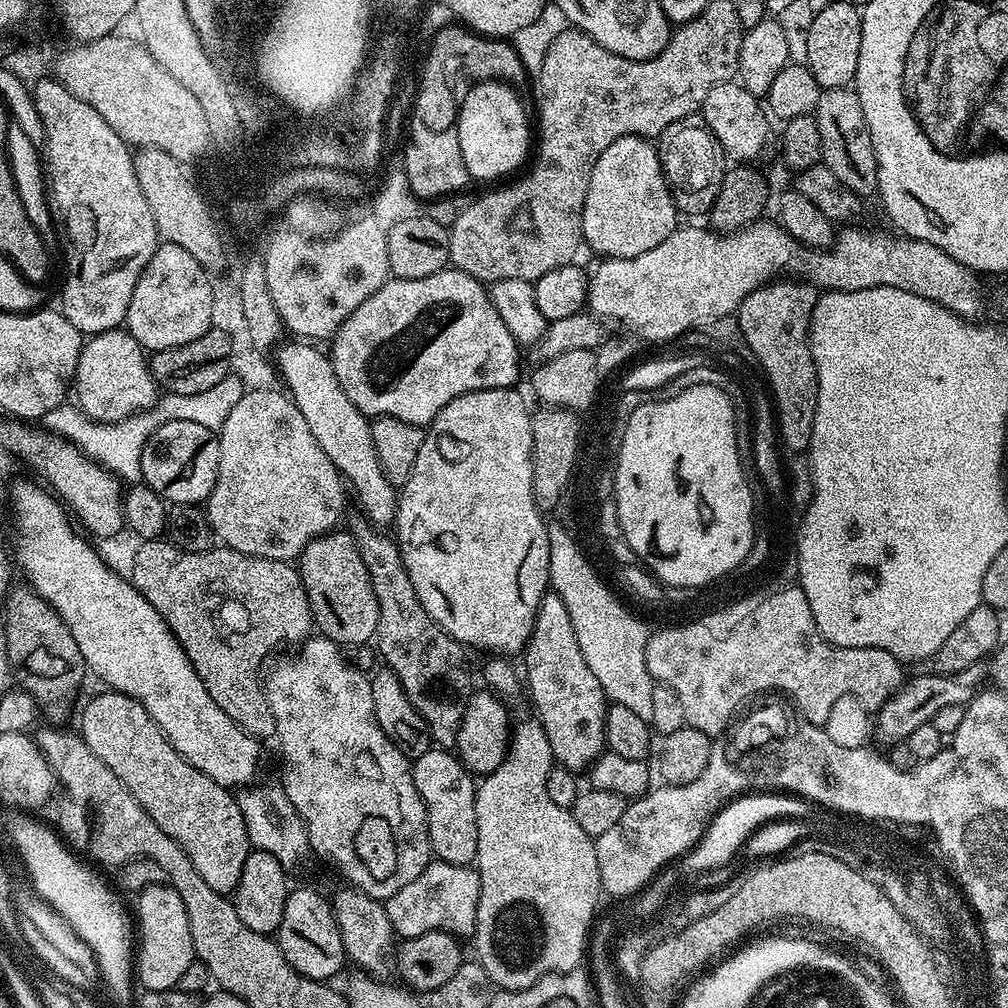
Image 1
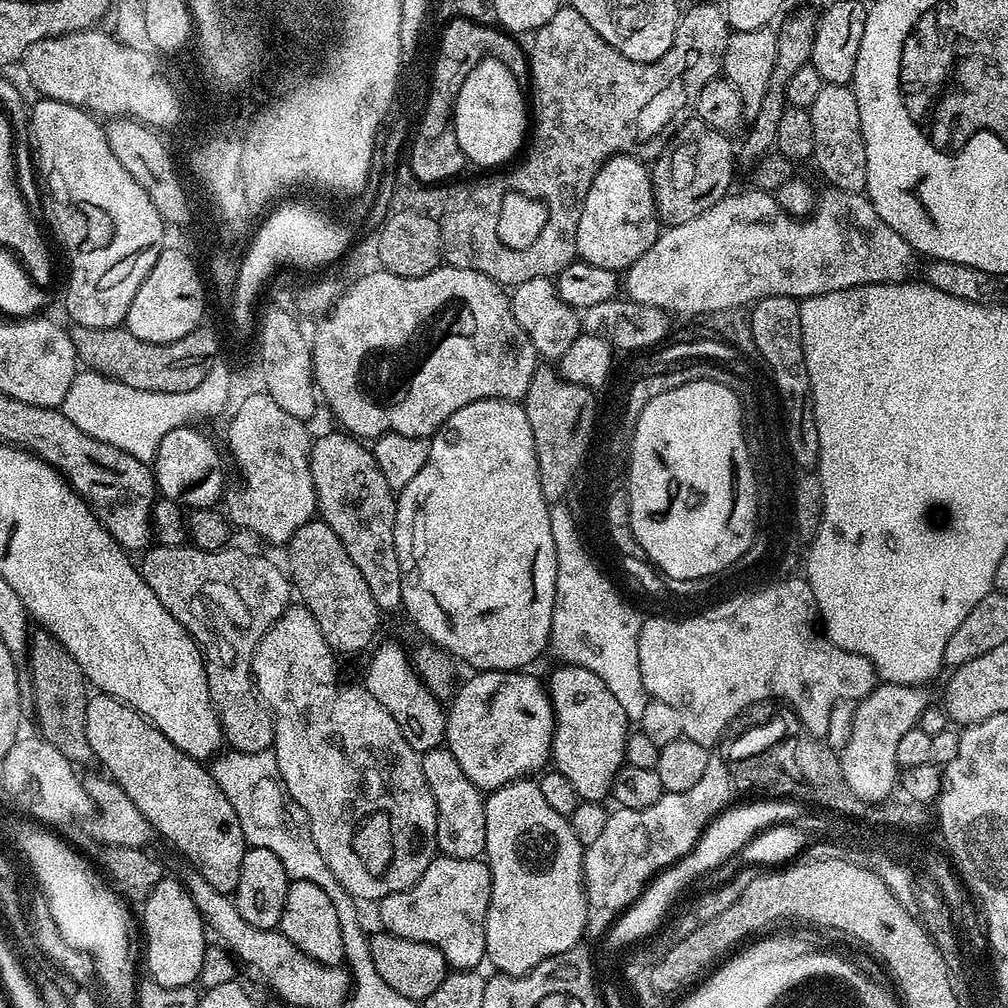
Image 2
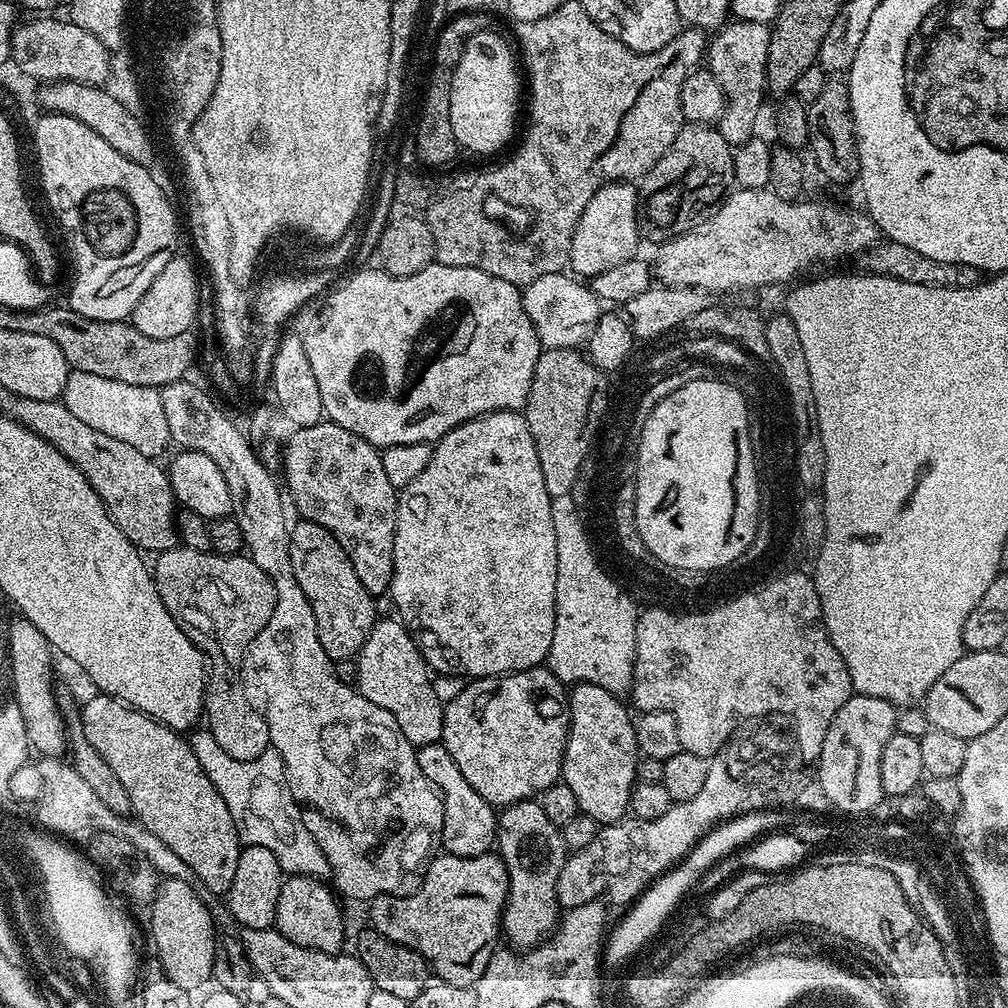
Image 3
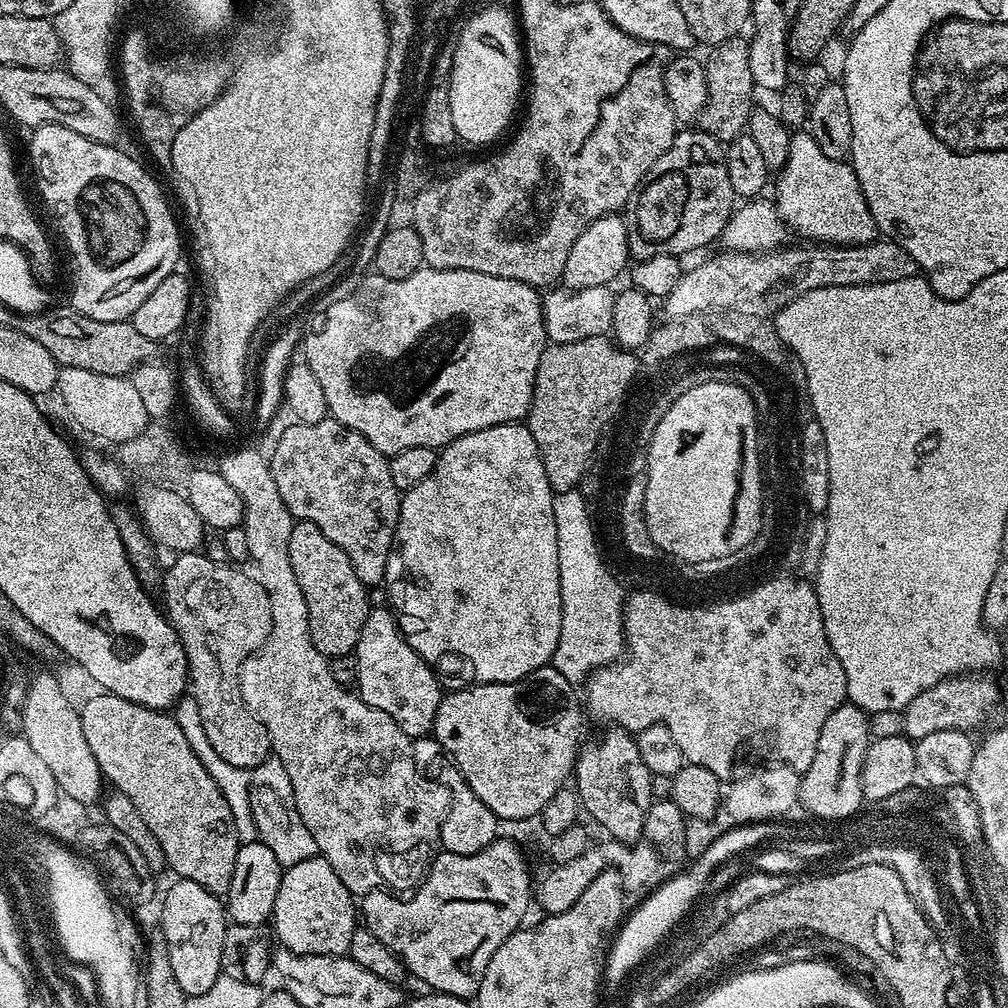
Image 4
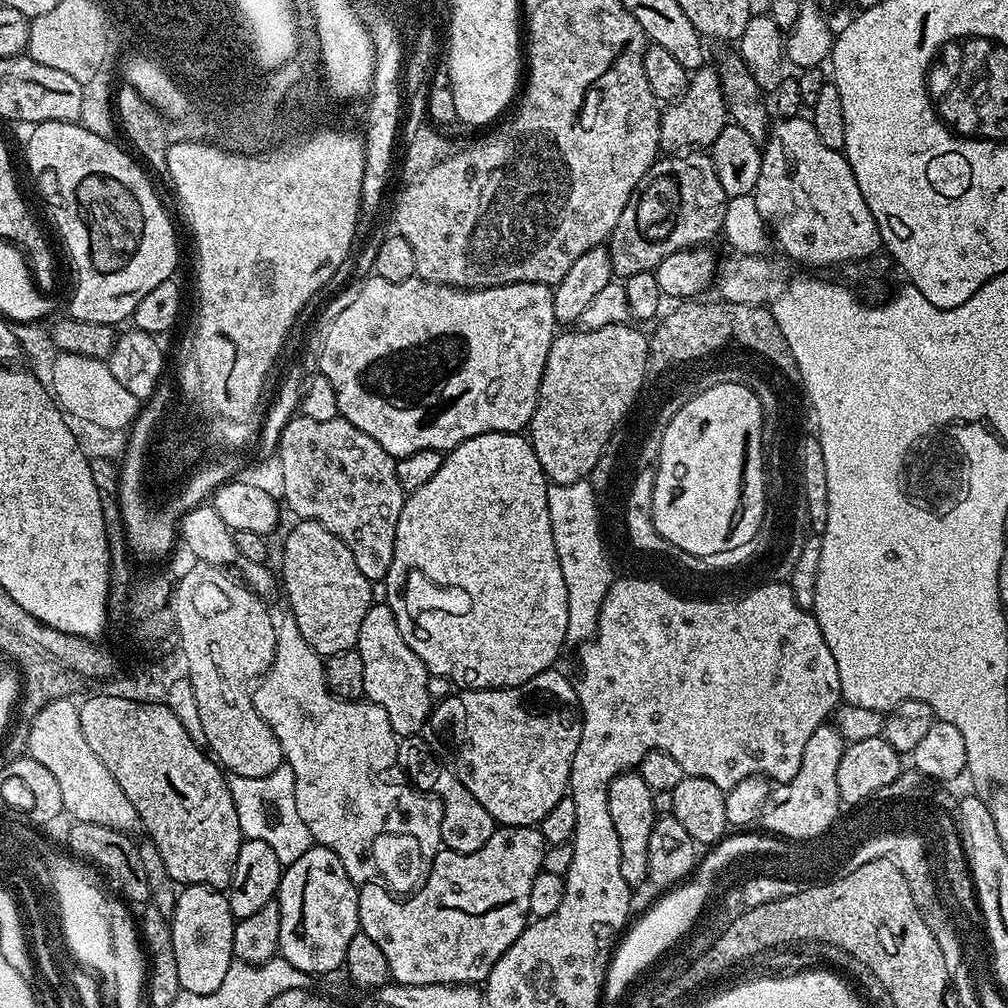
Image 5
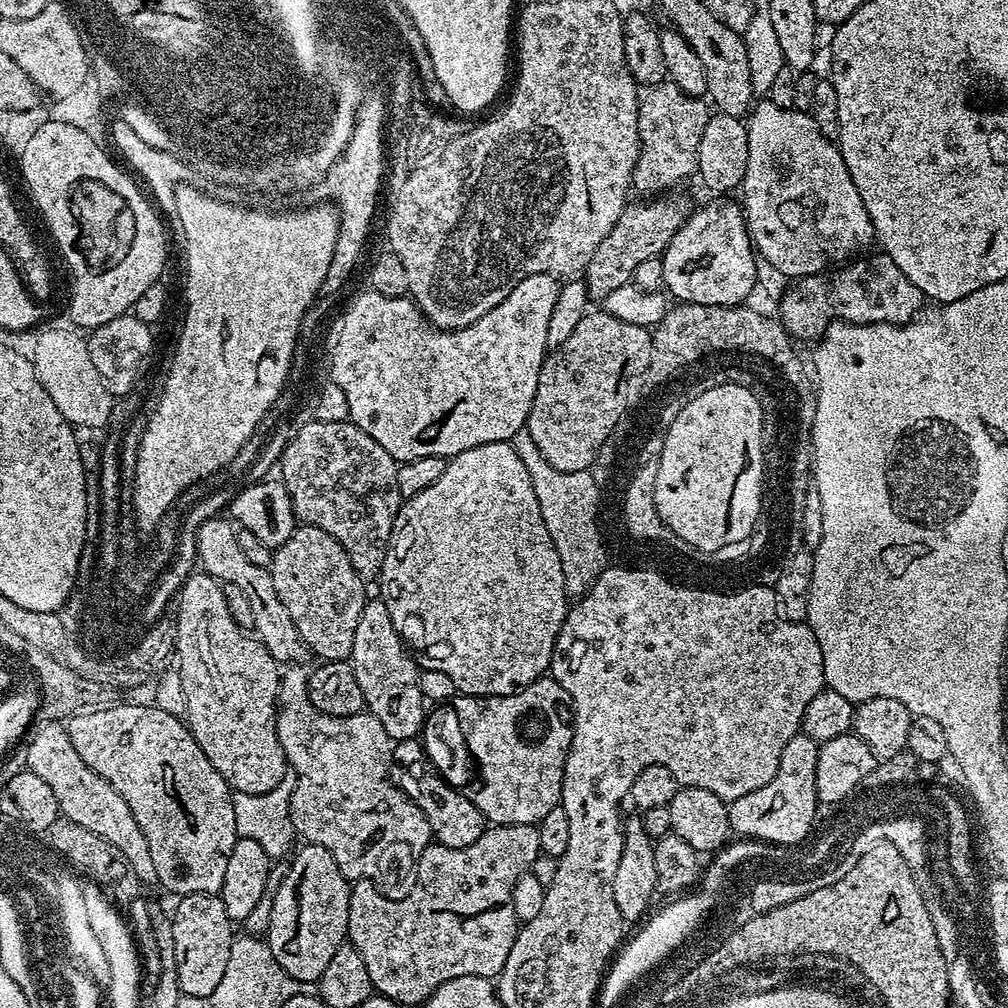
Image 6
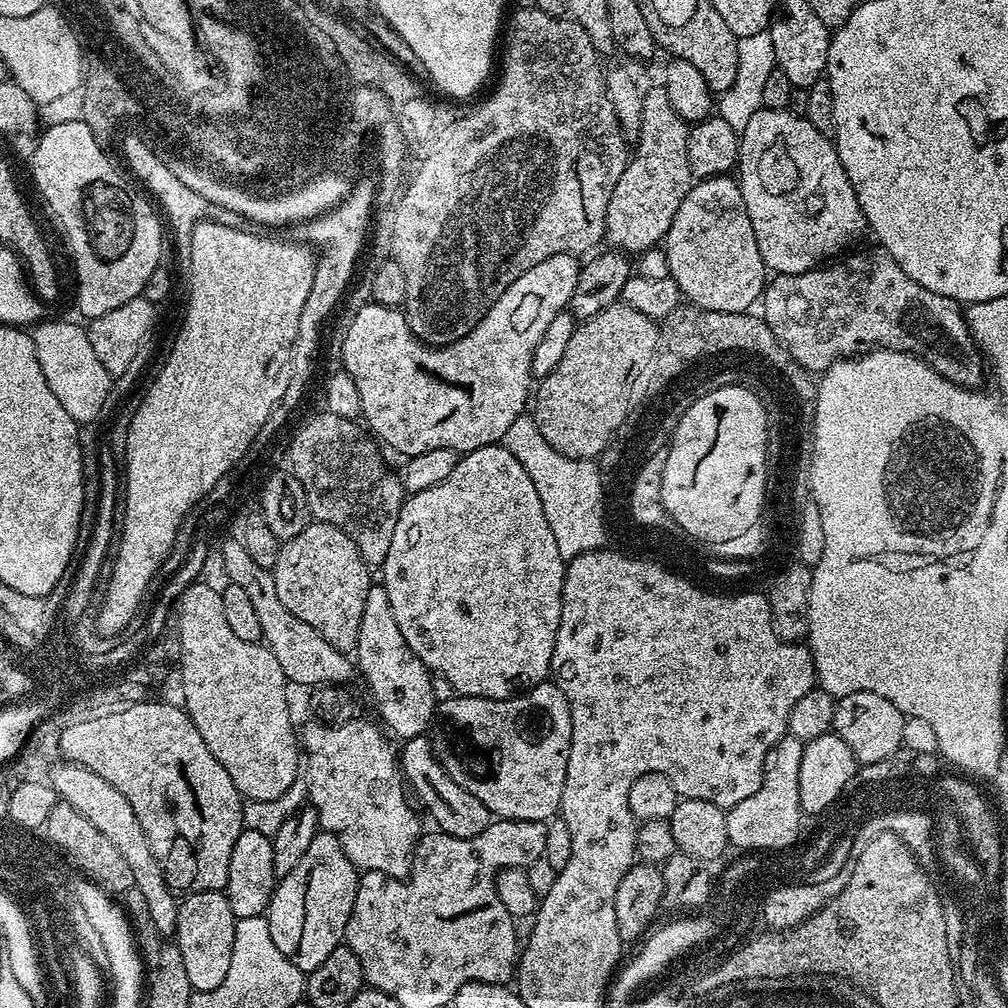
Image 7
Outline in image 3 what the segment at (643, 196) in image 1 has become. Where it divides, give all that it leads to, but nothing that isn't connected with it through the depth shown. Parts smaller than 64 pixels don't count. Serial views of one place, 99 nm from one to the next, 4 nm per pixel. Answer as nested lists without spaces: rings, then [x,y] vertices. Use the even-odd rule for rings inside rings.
[[[606,182],[586,202],[582,218],[574,230],[568,262],[571,271],[580,278],[591,278],[602,274],[602,270],[611,270],[622,262],[637,255],[636,247],[642,244],[640,218],[638,215],[638,192],[628,182]]]

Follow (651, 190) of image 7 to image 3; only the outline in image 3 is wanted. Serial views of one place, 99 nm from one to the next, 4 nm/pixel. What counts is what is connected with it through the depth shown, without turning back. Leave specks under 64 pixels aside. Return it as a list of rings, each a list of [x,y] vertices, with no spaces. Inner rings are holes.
[[[736,18],[736,21],[734,20],[725,23],[711,37],[706,49],[706,67],[709,72],[714,74],[714,78],[718,78],[718,86],[722,86],[722,90],[724,91],[724,113],[718,121],[722,138],[726,138],[728,144],[739,146],[757,135],[756,123],[760,120],[760,107],[764,104],[764,96],[766,97],[764,63],[770,50],[770,34],[772,33],[772,29],[767,24],[747,18]]]

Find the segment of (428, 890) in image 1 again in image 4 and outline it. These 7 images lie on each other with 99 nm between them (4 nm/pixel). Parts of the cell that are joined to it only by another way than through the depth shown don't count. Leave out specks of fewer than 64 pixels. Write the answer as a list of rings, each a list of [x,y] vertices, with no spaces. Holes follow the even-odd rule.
[[[497,838],[490,846],[478,850],[478,854],[463,856],[462,854],[441,851],[436,859],[433,860],[432,867],[428,869],[428,875],[424,877],[419,887],[407,899],[396,898],[400,900],[388,901],[386,897],[379,896],[376,892],[365,892],[362,896],[362,920],[367,928],[372,931],[374,938],[378,938],[378,942],[382,942],[382,946],[386,946],[391,952],[394,952],[398,959],[404,963],[405,969],[411,975],[413,972],[422,983],[428,984],[424,986],[427,986],[431,991],[445,992],[451,996],[472,998],[475,997],[477,990],[482,986],[482,978],[486,974],[486,966],[490,966],[490,958],[494,958],[494,950],[498,950],[498,946],[502,946],[502,942],[506,942],[506,938],[514,935],[521,925],[525,923],[523,920],[524,915],[528,912],[528,903],[531,905],[534,900],[534,876],[532,880],[531,874],[528,873],[528,864],[524,861],[524,856],[520,853],[519,846],[512,840]]]

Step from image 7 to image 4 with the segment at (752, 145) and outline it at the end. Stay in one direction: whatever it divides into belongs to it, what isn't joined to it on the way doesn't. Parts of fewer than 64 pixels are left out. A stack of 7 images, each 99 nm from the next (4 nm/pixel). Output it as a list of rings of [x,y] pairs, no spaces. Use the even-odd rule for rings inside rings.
[[[798,130],[791,135],[789,154],[782,175],[784,178],[776,188],[774,202],[780,219],[791,231],[793,229],[798,232],[807,241],[823,244],[864,245],[879,239],[879,228],[866,205],[865,195],[862,194],[861,184],[851,163],[827,157],[807,131]]]

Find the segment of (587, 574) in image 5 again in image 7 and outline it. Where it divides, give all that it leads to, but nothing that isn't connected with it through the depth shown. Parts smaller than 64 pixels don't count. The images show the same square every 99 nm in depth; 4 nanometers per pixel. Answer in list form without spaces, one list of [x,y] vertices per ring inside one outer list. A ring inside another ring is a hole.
[[[528,414],[514,418],[502,443],[506,450],[510,450],[510,454],[514,454],[514,458],[518,458],[518,462],[522,462],[522,470],[530,474],[530,482],[534,482],[534,490],[538,490],[546,522],[550,522],[550,530],[554,530],[558,554],[562,554],[565,562],[573,560],[578,554],[599,548],[600,504],[606,500],[599,463],[558,454],[558,450],[554,450],[554,446],[542,438],[542,430],[538,430],[535,419]]]

